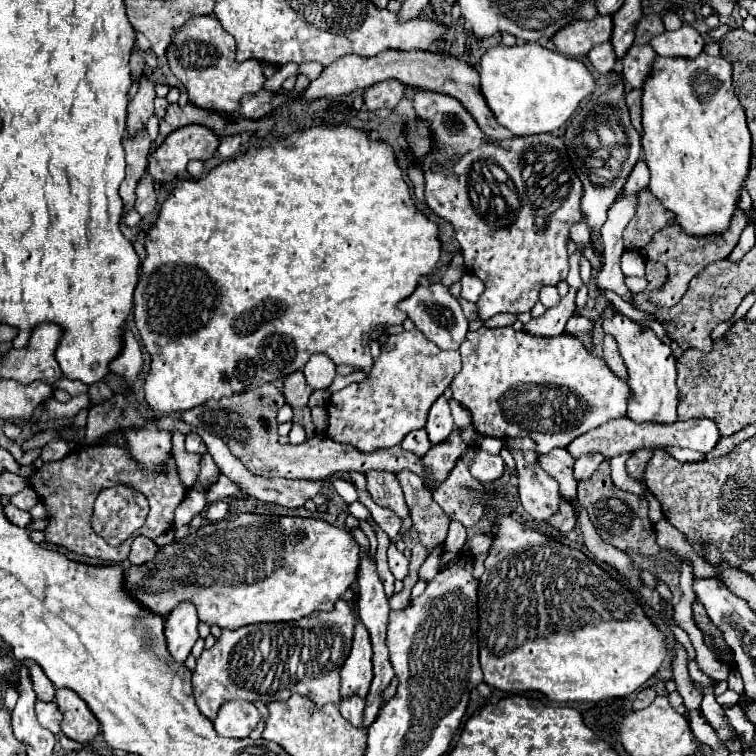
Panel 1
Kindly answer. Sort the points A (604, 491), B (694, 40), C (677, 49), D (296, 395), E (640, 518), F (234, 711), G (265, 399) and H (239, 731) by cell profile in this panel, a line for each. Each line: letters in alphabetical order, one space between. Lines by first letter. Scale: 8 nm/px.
A E
B C
D
F H
G

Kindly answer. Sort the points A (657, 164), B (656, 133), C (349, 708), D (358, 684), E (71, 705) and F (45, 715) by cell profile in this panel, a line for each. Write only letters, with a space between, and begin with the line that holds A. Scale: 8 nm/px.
A B
C
D
E
F

